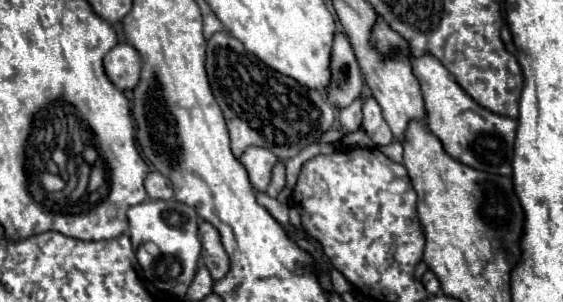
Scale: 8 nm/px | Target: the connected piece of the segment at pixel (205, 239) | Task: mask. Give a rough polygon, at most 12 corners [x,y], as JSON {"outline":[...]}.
{"outline":[[202,222],[202,260],[212,278],[230,270],[218,230]]}

